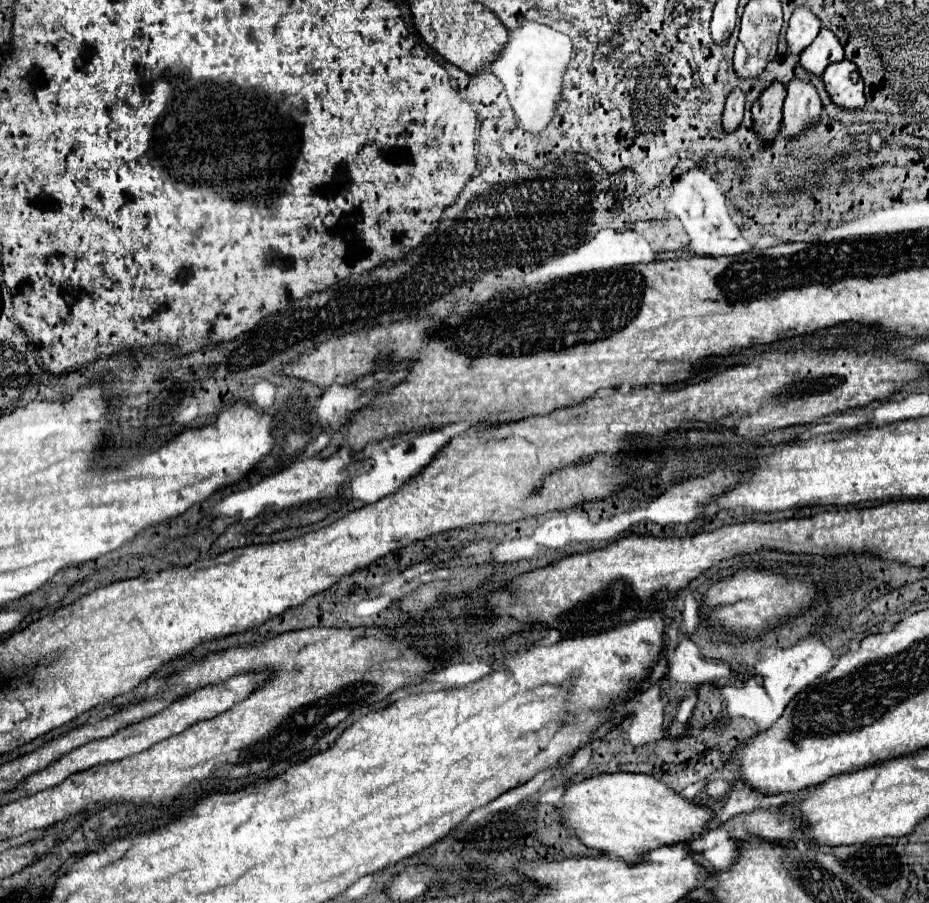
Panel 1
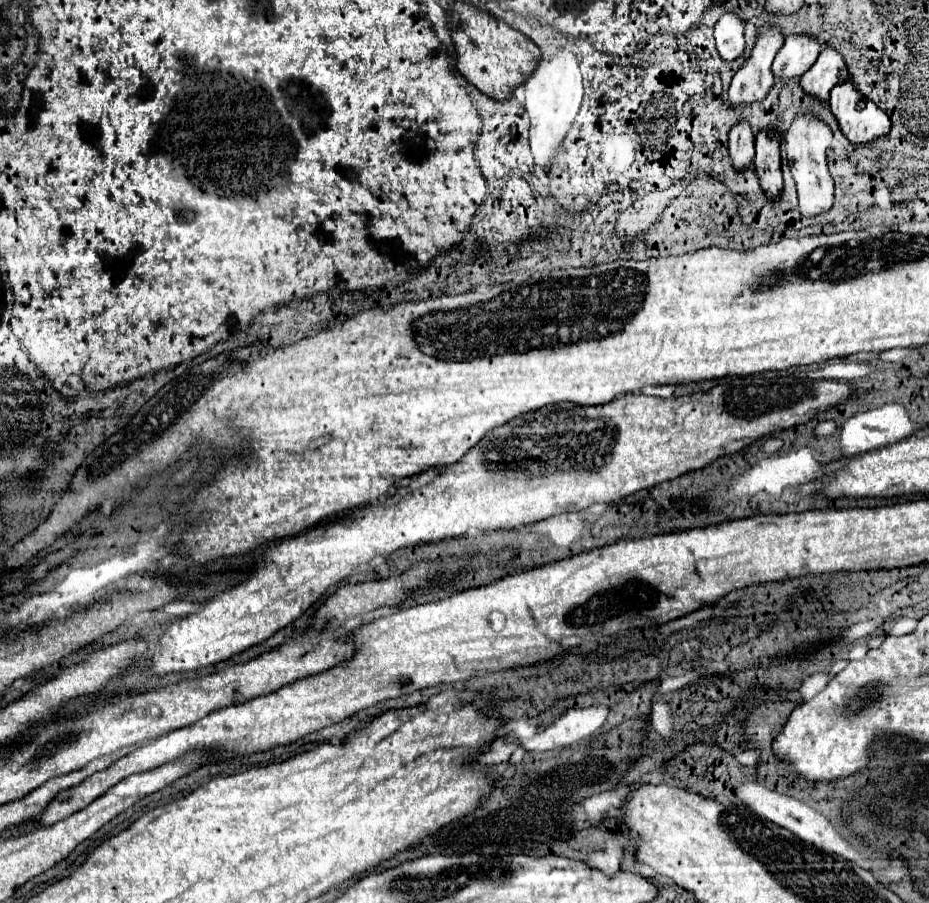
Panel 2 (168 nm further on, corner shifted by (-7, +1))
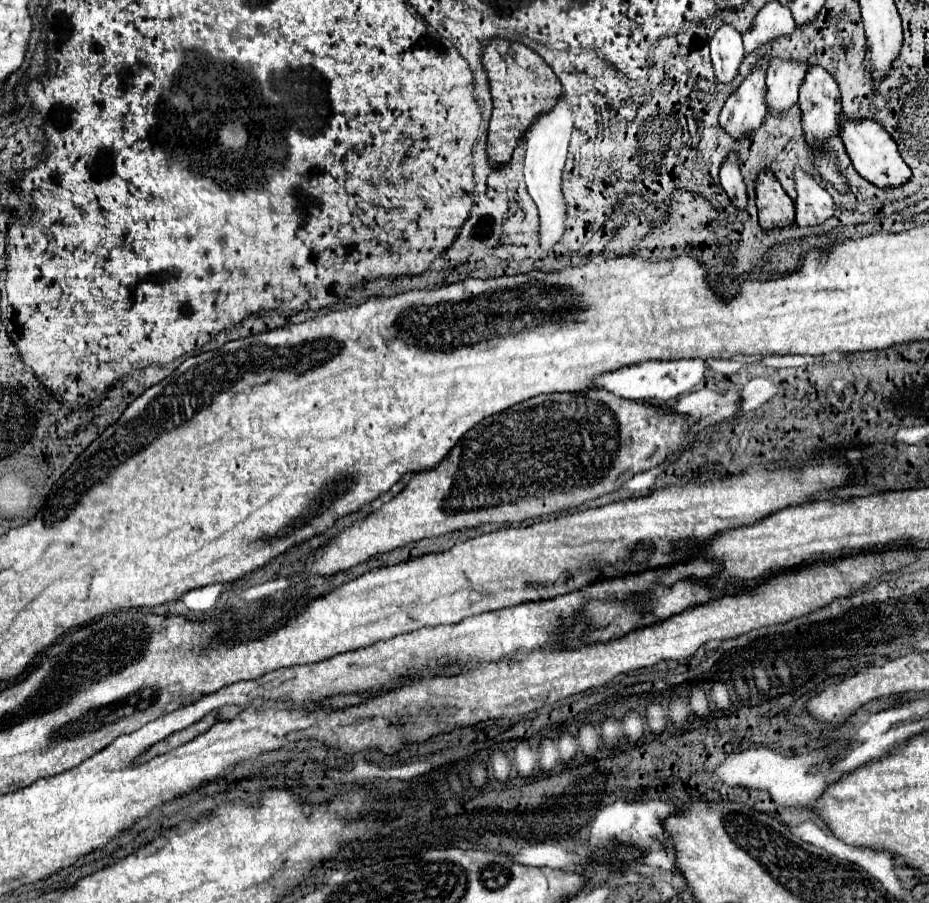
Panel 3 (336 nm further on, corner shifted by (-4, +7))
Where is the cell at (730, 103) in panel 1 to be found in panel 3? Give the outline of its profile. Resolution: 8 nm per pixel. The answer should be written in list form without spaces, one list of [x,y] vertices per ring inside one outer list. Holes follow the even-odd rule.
[[[732,150],[726,156],[726,160],[720,168],[720,184],[738,208],[746,208],[746,200],[748,200],[746,184],[744,184],[742,174],[740,174],[740,160],[736,156],[736,150]]]

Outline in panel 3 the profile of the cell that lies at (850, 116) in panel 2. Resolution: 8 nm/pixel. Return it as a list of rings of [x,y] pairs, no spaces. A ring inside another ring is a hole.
[[[842,114],[838,120],[838,136],[842,138],[842,142],[846,146],[852,166],[868,182],[872,182],[880,188],[890,188],[890,186],[904,184],[912,176],[910,168],[906,166],[906,162],[902,160],[902,156],[898,152],[896,142],[884,130],[884,126],[880,126],[876,120],[856,120],[856,118],[846,118]]]

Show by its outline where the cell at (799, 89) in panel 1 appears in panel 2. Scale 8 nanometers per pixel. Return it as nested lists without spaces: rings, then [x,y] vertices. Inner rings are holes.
[[[799,114],[791,124],[789,132],[785,134],[785,140],[787,140],[787,158],[789,158],[791,174],[797,184],[799,212],[807,218],[829,212],[833,206],[833,178],[827,170],[827,158],[825,158],[825,150],[833,140],[829,126],[819,122],[815,116]]]

